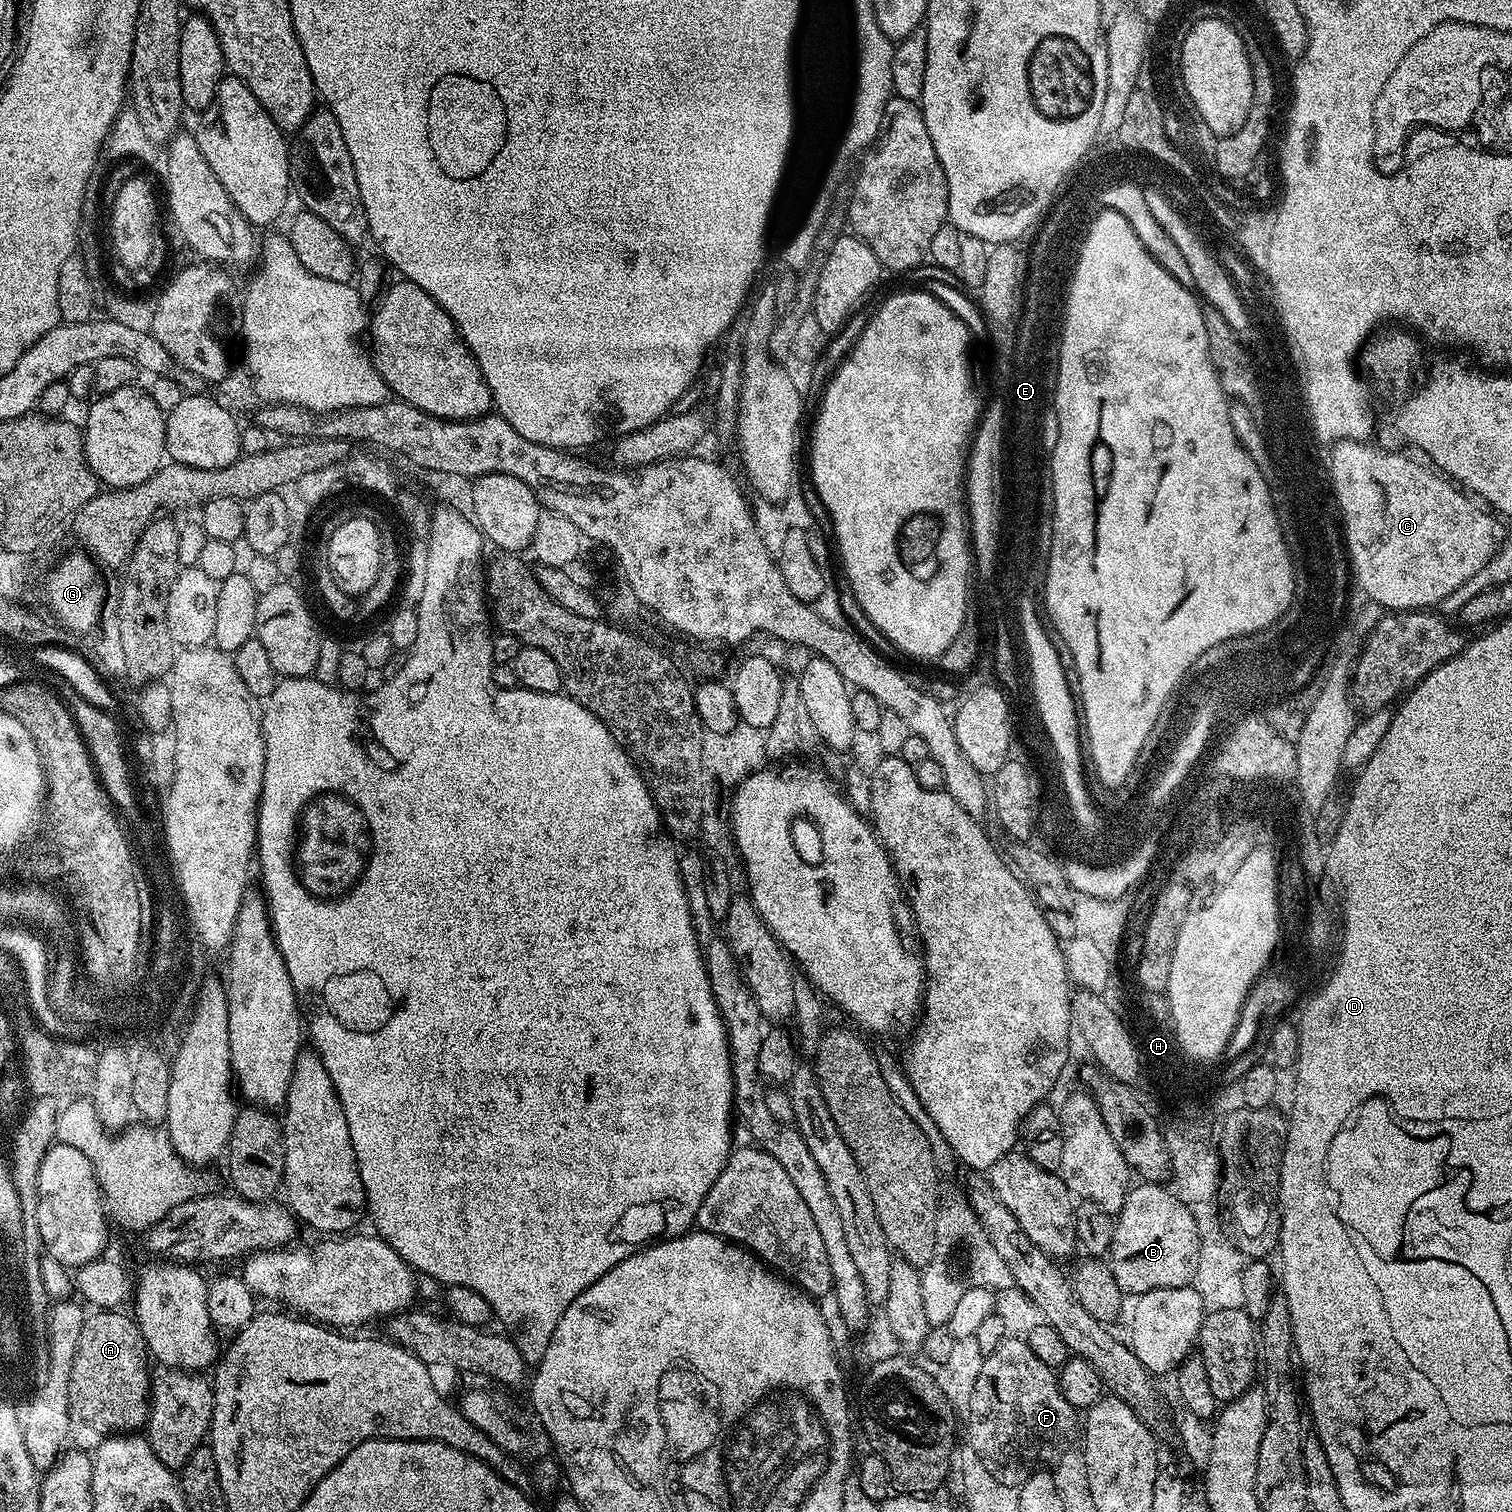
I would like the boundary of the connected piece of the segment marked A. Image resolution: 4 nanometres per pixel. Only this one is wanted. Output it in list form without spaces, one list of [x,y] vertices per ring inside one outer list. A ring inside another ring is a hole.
[[[96,1310],[85,1319],[78,1334],[78,1350],[70,1370],[70,1440],[77,1449],[94,1450],[113,1434],[128,1434],[145,1423],[150,1399],[150,1360],[140,1327],[124,1310]]]

